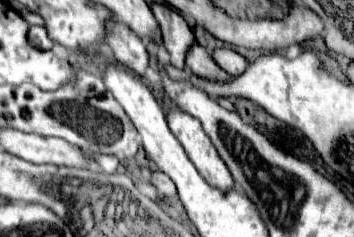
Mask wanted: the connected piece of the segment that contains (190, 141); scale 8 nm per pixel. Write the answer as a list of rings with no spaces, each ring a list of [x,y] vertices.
[[[180,108],[168,110],[166,120],[174,136],[184,146],[188,158],[194,162],[194,166],[202,174],[202,178],[220,190],[230,190],[234,184],[232,174],[222,162],[222,158],[218,156],[214,144],[210,144],[210,138],[206,136],[198,120],[194,120],[194,116],[182,112]]]

